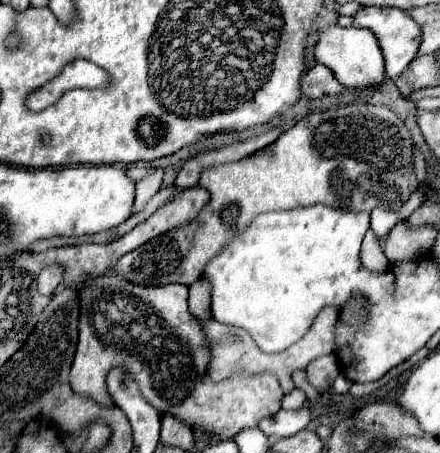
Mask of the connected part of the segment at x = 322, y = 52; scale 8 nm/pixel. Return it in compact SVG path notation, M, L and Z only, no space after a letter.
M330 24L328 28L320 30L318 42L314 46L314 62L324 64L332 70L336 80L344 86L352 88L364 88L380 84L384 78L384 60L378 48L378 42L374 40L374 34L366 28L342 28L336 24Z

